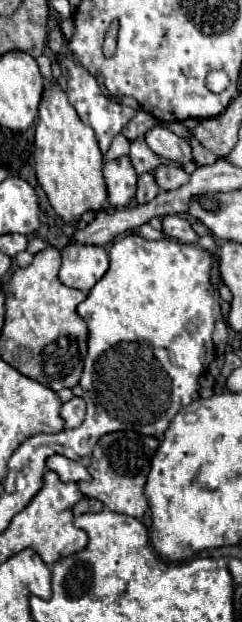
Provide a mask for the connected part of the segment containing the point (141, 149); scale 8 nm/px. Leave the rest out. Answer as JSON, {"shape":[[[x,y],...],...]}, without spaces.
{"shape":[[[140,139],[130,141],[130,159],[132,159],[132,165],[134,165],[134,169],[136,169],[138,175],[142,175],[146,171],[152,171],[154,165],[158,165],[158,163],[168,163],[168,161],[156,157],[148,149],[148,145],[144,141],[140,141]]]}

